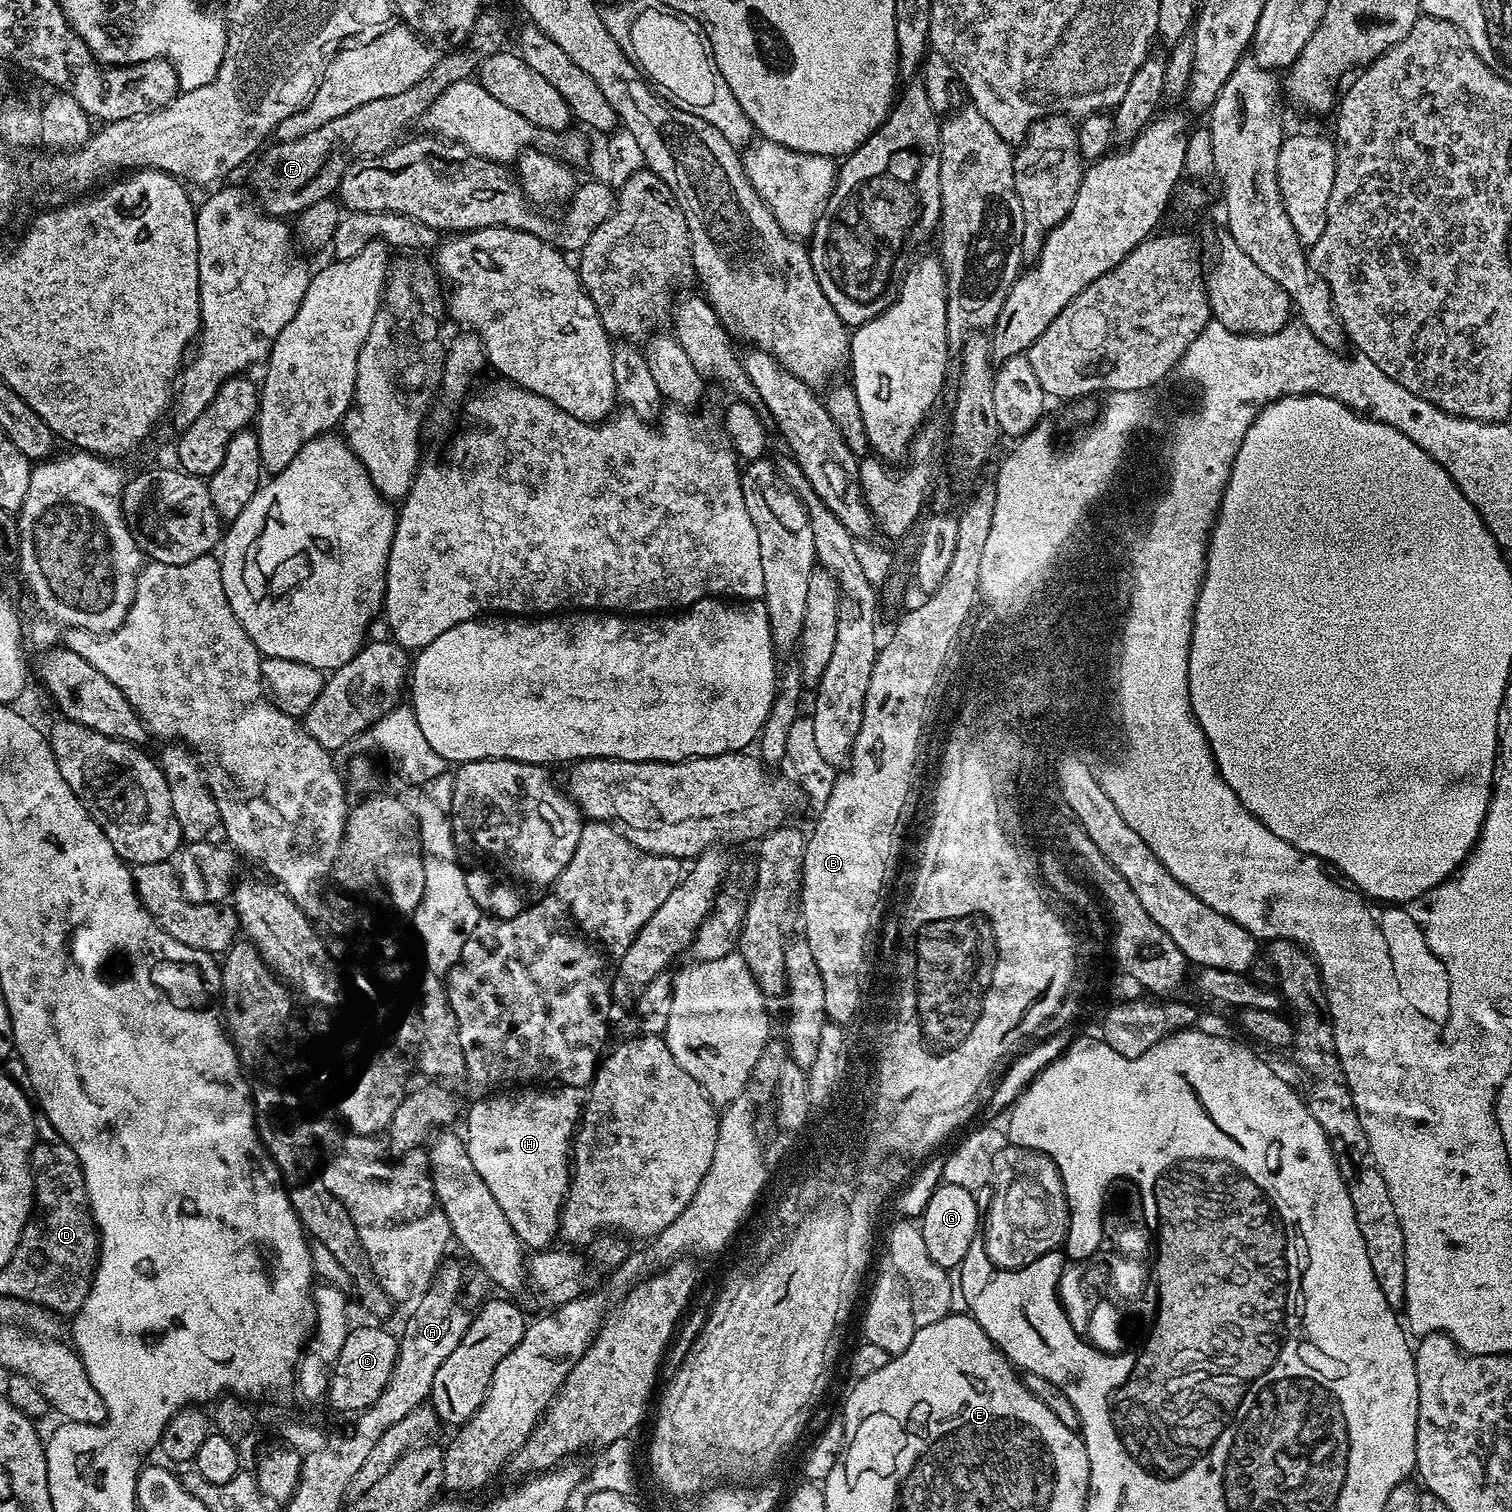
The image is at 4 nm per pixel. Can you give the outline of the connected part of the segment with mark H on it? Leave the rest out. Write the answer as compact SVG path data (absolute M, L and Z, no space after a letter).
M569 1084L563 1086L524 1086L519 1090L504 1090L501 1096L476 1100L468 1108L468 1136L466 1143L474 1170L482 1174L482 1182L490 1186L490 1194L502 1206L506 1222L514 1226L520 1243L528 1250L544 1250L560 1230L560 1214L564 1197L568 1195L570 1179L570 1149L574 1133L584 1111L586 1092Z

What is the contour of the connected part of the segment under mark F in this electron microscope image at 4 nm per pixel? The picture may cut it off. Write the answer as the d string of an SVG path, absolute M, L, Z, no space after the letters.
M465 45L462 50L441 55L431 68L431 74L401 94L363 103L300 139L277 141L274 146L265 147L252 170L252 182L258 188L256 196L264 211L286 218L306 210L314 202L329 199L339 189L341 176L353 160L380 155L395 147L405 128L423 117L442 90L477 73L482 59L479 49Z

